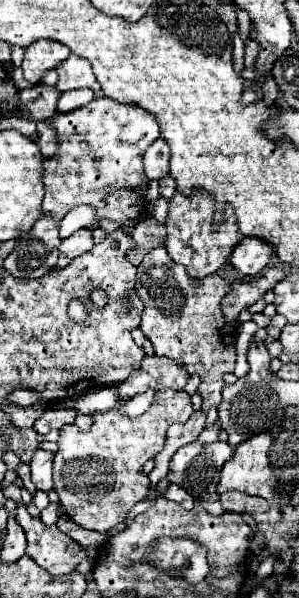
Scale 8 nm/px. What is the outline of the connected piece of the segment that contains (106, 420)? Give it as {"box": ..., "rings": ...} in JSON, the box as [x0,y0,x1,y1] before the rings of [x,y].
{"box":[53,390,193,532],"rings":[[[161,390],[159,396],[155,398],[155,402],[151,404],[151,408],[137,418],[129,418],[123,416],[119,412],[95,412],[93,414],[93,426],[83,432],[79,430],[75,424],[67,424],[61,428],[61,436],[59,436],[59,450],[55,452],[55,460],[53,460],[53,482],[55,482],[55,490],[59,494],[59,502],[65,510],[65,514],[79,526],[87,528],[87,530],[99,530],[99,532],[109,532],[111,528],[115,528],[117,524],[121,524],[125,520],[125,516],[129,514],[129,510],[145,500],[147,490],[151,486],[147,474],[143,474],[143,464],[153,458],[157,452],[161,452],[163,444],[165,444],[165,432],[173,422],[187,422],[189,416],[193,414],[191,408],[191,396],[185,390]]]}

